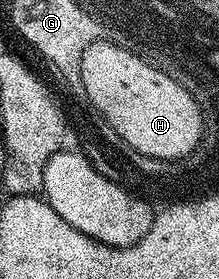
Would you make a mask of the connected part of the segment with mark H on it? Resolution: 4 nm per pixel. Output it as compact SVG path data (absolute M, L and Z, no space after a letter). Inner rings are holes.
M99 49L87 57L87 95L91 103L125 140L130 150L135 154L142 153L145 159L152 159L158 163L175 163L180 159L188 158L202 142L203 120L202 106L198 98L192 97L183 85L177 89L177 84L169 81L169 77L161 77L161 73L153 73L153 69L145 69L137 57L129 57L129 53L121 53L121 49Z

